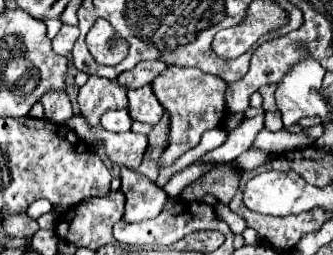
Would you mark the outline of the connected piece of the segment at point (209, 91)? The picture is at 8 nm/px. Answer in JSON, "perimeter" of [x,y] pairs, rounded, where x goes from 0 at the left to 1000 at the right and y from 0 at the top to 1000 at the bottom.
{"perimeter":[[[498,263],[462,318],[456,349],[480,412],[505,435],[511,451],[511,522],[505,522],[505,569],[492,576],[480,624],[474,624],[474,663],[511,655],[535,616],[547,616],[559,592],[583,584],[613,514],[649,506],[673,482],[685,435],[679,435],[679,349],[685,325],[667,318],[649,294],[607,286],[601,271],[547,271],[547,263]]]}

